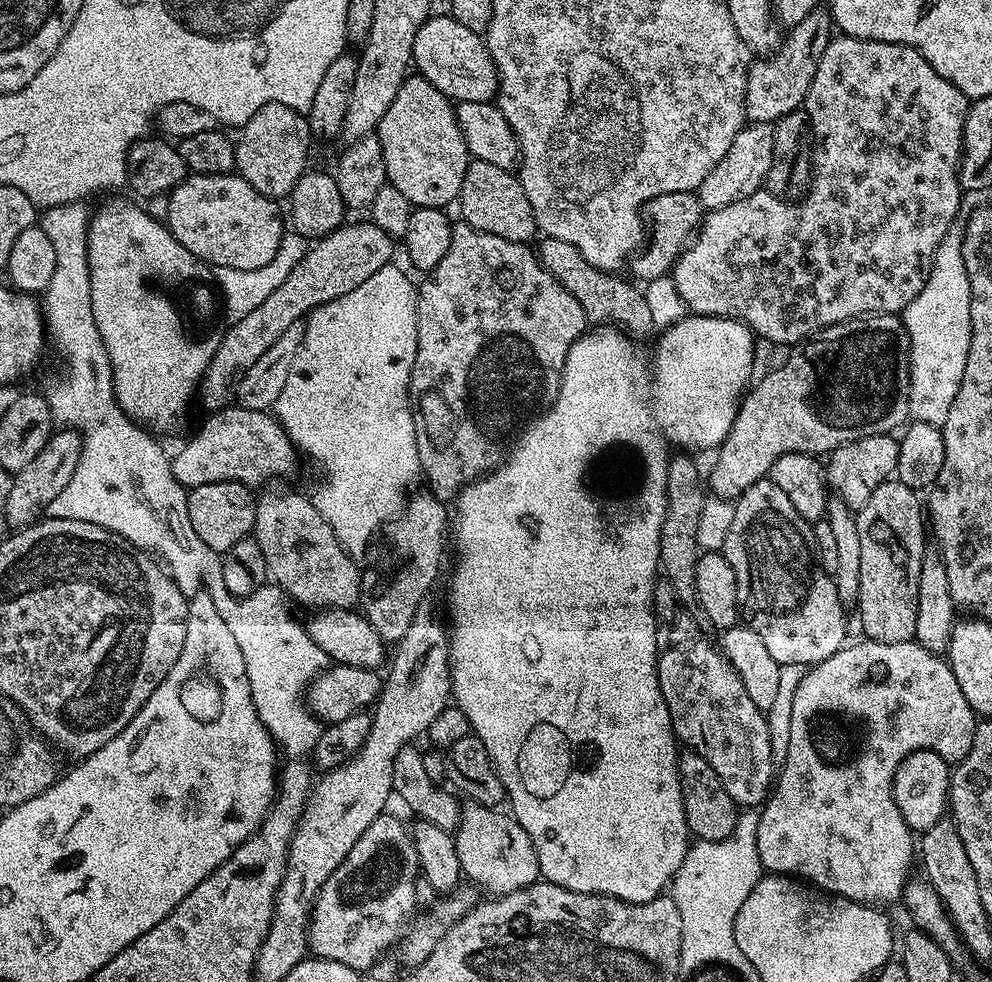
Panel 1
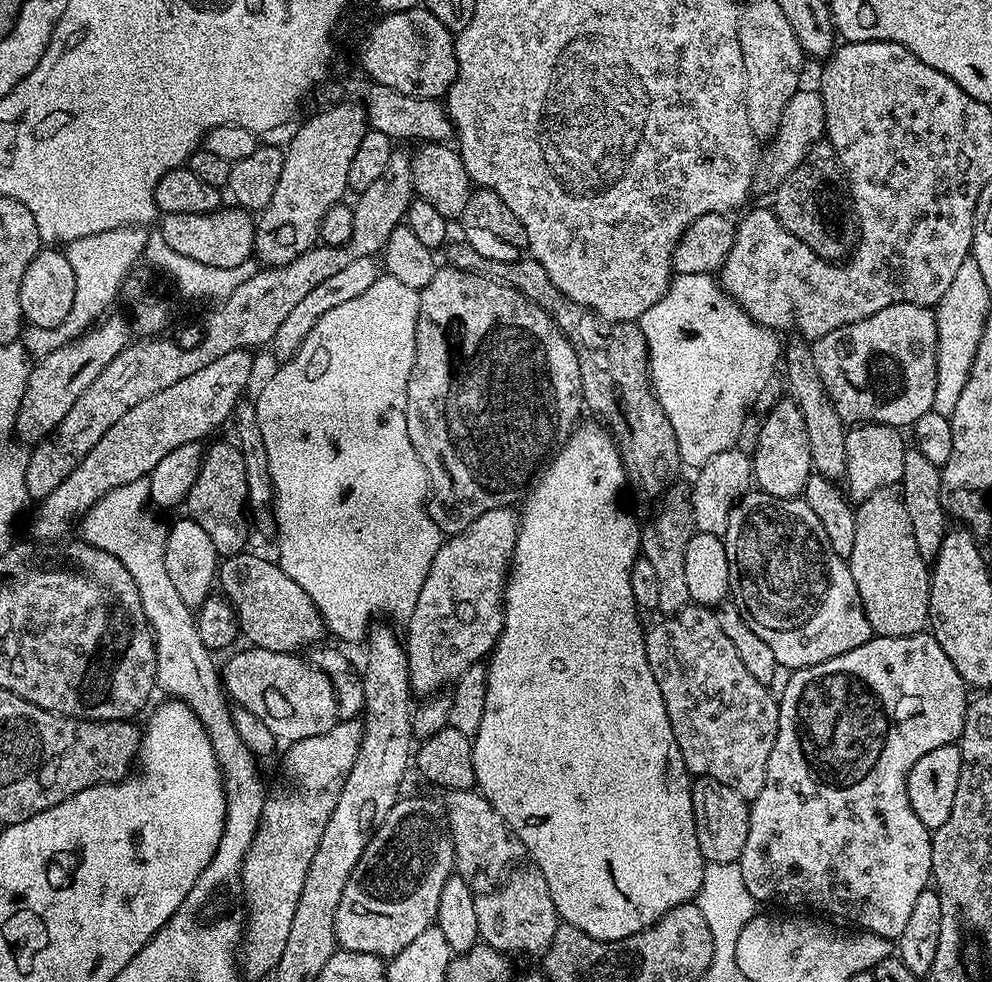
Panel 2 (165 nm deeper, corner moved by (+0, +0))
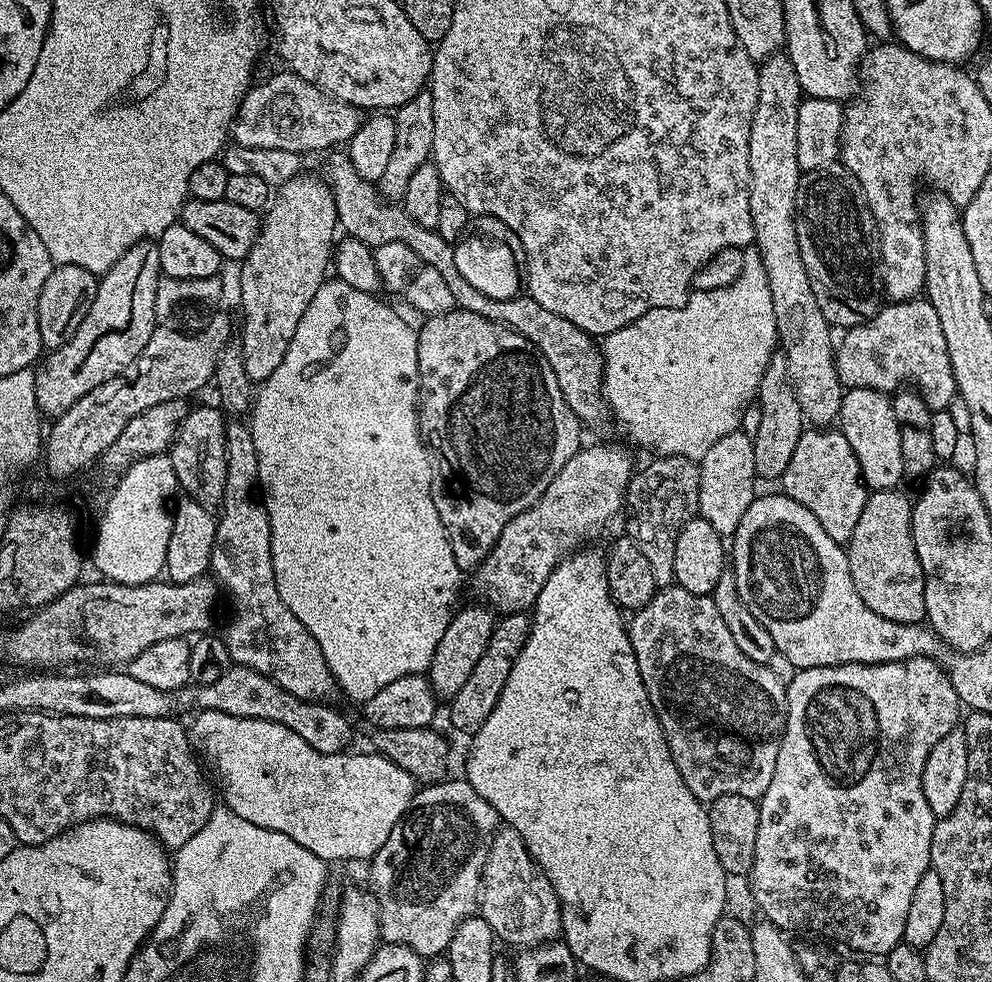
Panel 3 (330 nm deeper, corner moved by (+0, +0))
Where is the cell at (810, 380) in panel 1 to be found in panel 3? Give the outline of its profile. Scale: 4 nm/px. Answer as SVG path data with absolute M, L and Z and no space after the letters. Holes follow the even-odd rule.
M913 298L911 300L901 300L899 302L888 302L880 309L880 313L874 318L870 318L866 322L862 322L858 326L847 329L843 333L844 336L839 337L836 349L836 369L838 370L838 378L841 385L848 388L869 388L870 390L878 390L885 394L891 394L901 386L912 385L916 391L920 393L920 397L926 402L926 406L933 412L943 412L950 406L950 402L957 396L956 383L954 382L954 370L950 366L950 354L946 354L946 337L942 335L942 322L938 322L938 314L934 310L934 306L926 298Z

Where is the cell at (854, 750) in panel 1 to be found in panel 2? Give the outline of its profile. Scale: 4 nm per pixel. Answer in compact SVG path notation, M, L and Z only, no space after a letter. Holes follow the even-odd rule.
M928 630L909 636L873 635L862 646L846 650L846 654L838 654L838 658L830 658L809 668L795 669L785 693L778 697L778 734L774 738L774 750L770 750L770 762L766 762L766 782L762 782L762 790L751 801L748 810L750 834L746 834L746 850L742 850L738 861L746 890L750 890L752 897L758 902L777 900L780 904L805 904L808 908L841 916L852 923L849 925L884 936L890 941L899 938L902 930L906 930L906 921L914 911L918 894L925 892L932 880L932 832L918 822L918 814L914 814L910 806L908 775L922 754L930 754L930 750L938 750L938 746L959 741L970 703L968 692L969 685L964 683L958 670L954 670L954 662L946 658L946 650L938 646Z

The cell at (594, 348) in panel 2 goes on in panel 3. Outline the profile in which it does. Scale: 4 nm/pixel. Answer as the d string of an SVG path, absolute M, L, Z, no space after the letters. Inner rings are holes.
M332 150L327 156L326 183L332 190L336 203L336 222L344 236L358 238L358 242L366 242L373 249L386 246L386 242L402 242L410 246L421 265L442 274L450 294L454 294L456 308L465 308L467 312L482 314L482 318L490 318L507 328L513 328L542 353L546 362L550 362L550 370L554 370L558 378L558 386L562 386L562 394L570 410L574 410L579 420L588 425L602 419L604 412L606 416L602 352L593 337L574 326L574 322L566 322L566 318L558 318L558 314L545 310L530 295L521 294L509 300L495 300L474 290L474 286L470 286L470 282L458 274L458 266L454 266L454 247L450 246L449 240L438 235L435 228L418 226L418 222L406 214L403 206L381 196L379 187L373 181L362 178L362 174L354 170L354 162L350 162L347 151Z

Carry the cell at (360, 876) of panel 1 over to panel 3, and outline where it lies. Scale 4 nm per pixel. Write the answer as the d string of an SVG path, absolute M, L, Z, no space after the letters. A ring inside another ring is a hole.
M445 778L435 784L421 787L417 791L408 813L401 818L398 826L394 826L394 830L390 830L390 838L386 838L386 842L382 842L382 850L378 850L370 861L372 869L368 872L366 884L372 895L376 897L376 904L380 908L380 938L383 943L404 944L406 947L412 948L422 958L436 958L447 953L450 938L454 938L456 927L467 916L473 915L477 911L480 902L480 879L484 873L484 863L488 857L488 849L492 847L492 837L496 835L500 823L500 815L494 810L494 806L490 806L490 802L486 802L486 798L482 798L482 794L478 794L478 790L474 790L474 786L470 786L467 779L451 780L451 778Z

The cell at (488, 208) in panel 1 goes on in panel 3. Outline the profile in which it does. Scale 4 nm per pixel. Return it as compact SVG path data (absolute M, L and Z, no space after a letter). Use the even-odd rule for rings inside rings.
M472 216L469 219L467 234L454 244L454 266L458 266L458 274L462 274L474 290L486 294L486 298L509 300L521 295L526 284L522 242L518 242L518 234L514 234L506 222L498 222L493 216Z

